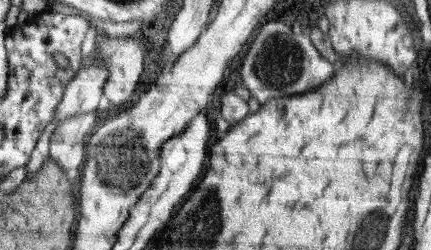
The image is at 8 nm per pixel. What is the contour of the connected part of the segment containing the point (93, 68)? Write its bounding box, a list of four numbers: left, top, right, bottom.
[52,58,107,124]

